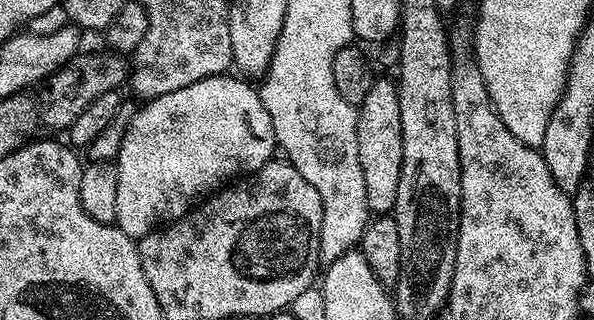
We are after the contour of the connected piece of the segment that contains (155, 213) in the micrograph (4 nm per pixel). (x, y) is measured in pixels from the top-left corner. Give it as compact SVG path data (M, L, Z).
M217 74L204 80L196 80L196 84L188 84L188 88L176 88L176 92L149 99L143 105L146 107L139 109L129 119L116 159L118 179L114 217L116 225L129 238L141 240L159 226L184 217L199 200L223 189L239 176L259 170L275 157L274 129L262 103L261 93L255 87L253 90L248 83L241 82L246 81L241 77L230 77Z

